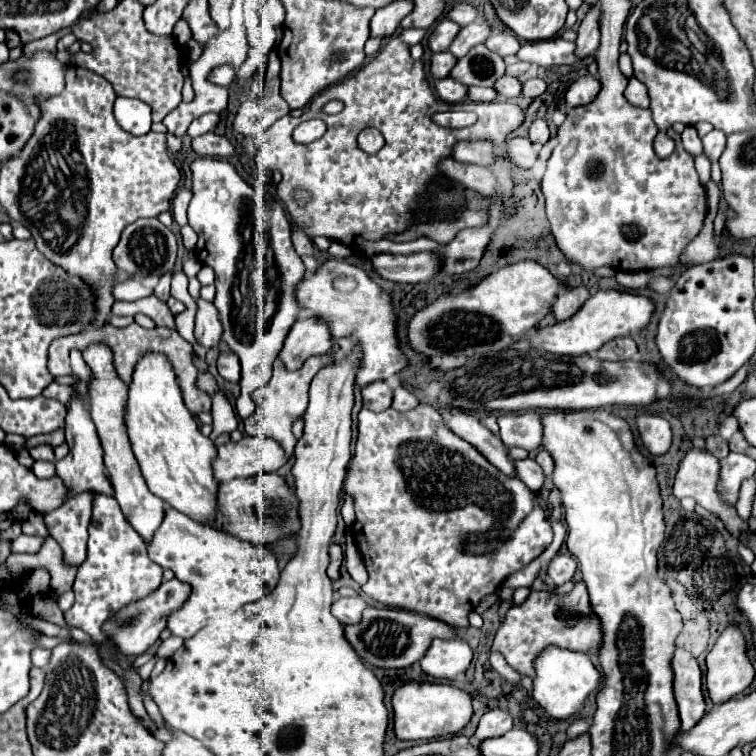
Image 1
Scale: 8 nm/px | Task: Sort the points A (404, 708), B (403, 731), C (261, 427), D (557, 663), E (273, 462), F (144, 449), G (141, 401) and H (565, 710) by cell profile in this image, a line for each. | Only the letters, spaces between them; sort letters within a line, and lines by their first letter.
A B
C
D H
E
F G

